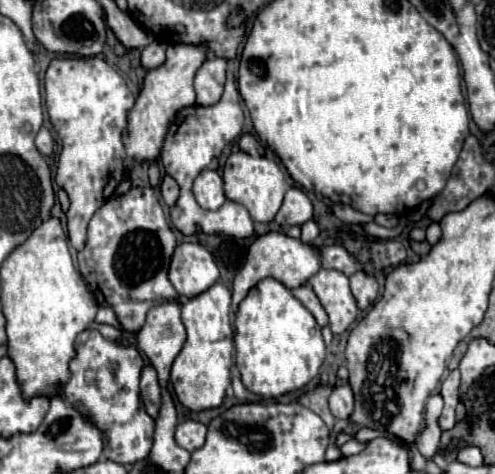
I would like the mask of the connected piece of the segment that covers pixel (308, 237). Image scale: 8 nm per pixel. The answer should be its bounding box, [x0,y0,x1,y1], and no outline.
[302,221,320,243]

